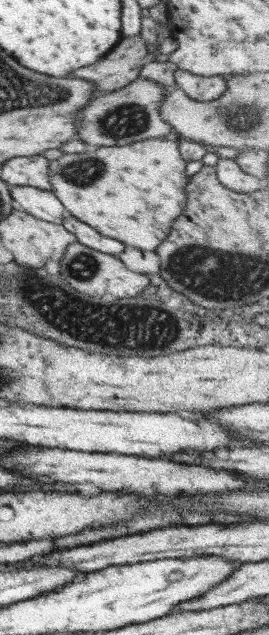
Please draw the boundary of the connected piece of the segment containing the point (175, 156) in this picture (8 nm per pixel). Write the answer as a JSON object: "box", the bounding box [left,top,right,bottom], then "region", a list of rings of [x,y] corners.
{"box":[50,138,190,256],"region":[[[151,138],[141,141],[134,141],[129,145],[114,145],[111,147],[97,147],[89,148],[88,151],[81,153],[64,153],[59,159],[50,160],[50,182],[52,185],[53,193],[59,198],[59,201],[70,211],[71,215],[74,215],[77,219],[81,219],[83,223],[95,227],[101,235],[118,239],[123,242],[125,246],[131,246],[139,249],[143,253],[143,256],[147,256],[147,251],[155,252],[156,249],[166,241],[169,235],[169,227],[171,223],[181,215],[183,207],[186,207],[187,195],[185,195],[186,185],[190,181],[190,177],[185,172],[187,162],[181,157],[180,144],[171,138]]]}

